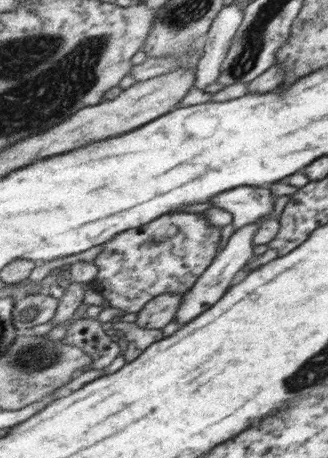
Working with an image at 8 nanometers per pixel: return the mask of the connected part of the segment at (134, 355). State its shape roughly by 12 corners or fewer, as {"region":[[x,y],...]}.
{"region":[[125,317],[109,328],[122,333],[126,362],[165,338],[162,329]]}

